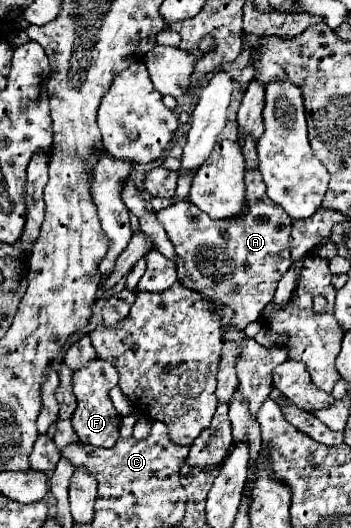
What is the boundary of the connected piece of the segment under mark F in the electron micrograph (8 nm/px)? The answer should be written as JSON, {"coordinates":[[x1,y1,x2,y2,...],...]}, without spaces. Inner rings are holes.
{"coordinates":[[91,360,87,366,79,368,73,372,73,394,77,398,77,410,71,416,73,422,73,430,79,436,81,442,91,444,91,446,99,446,99,448,111,448,115,446,117,438,119,438,119,420,117,412,111,404,109,398,109,390,113,386,117,386,119,374,115,370,115,366,111,366,111,362,107,360]]}

